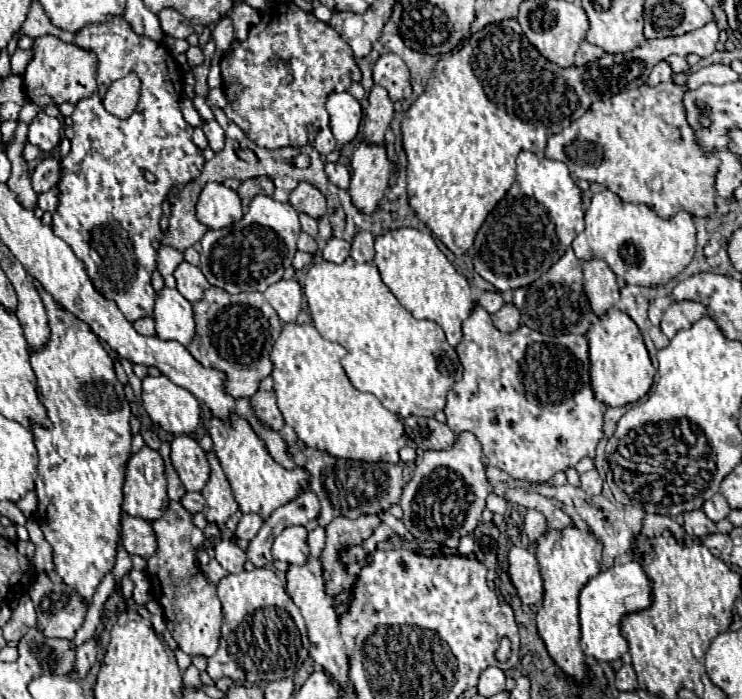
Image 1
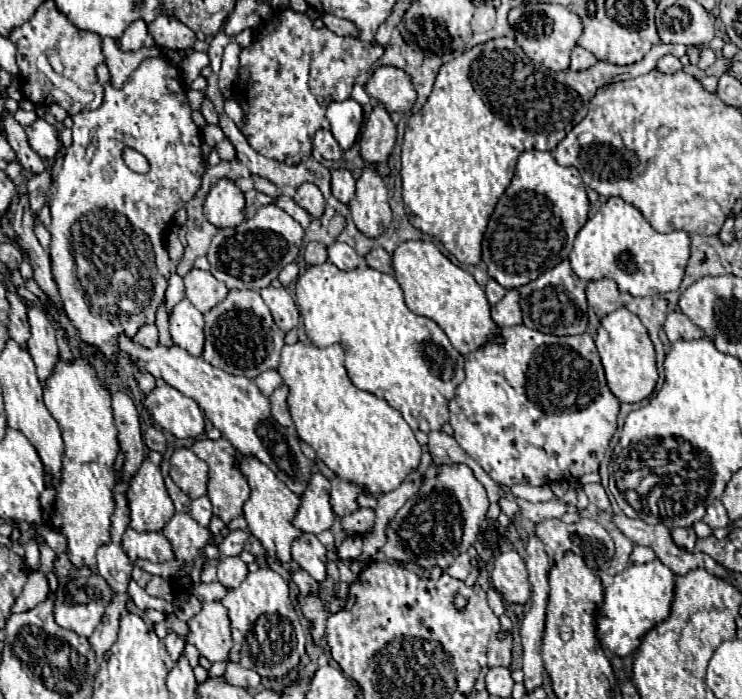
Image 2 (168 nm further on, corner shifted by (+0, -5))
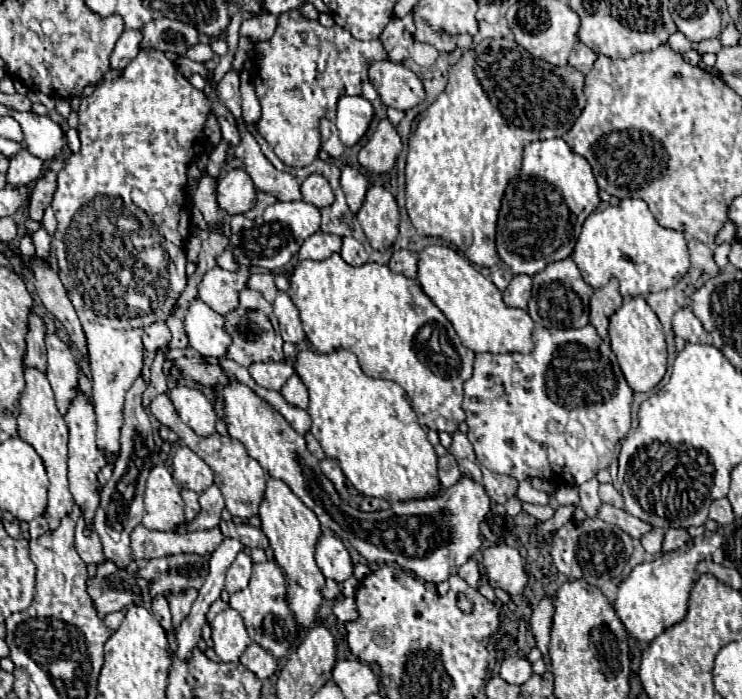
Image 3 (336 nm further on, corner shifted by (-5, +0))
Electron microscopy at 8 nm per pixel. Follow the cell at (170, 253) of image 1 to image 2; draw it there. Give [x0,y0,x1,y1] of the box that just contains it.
[166,272,184,312]

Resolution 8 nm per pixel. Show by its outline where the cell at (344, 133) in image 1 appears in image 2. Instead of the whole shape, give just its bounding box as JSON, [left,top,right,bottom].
[326,98,362,150]

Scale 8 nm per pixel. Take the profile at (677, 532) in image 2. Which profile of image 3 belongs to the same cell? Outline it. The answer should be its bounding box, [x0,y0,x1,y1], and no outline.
[663,529,689,551]

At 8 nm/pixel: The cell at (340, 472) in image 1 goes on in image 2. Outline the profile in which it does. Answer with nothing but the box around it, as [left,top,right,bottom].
[330,476,364,516]

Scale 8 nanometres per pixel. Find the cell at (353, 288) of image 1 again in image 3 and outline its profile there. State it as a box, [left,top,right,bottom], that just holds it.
[289,253,475,435]

